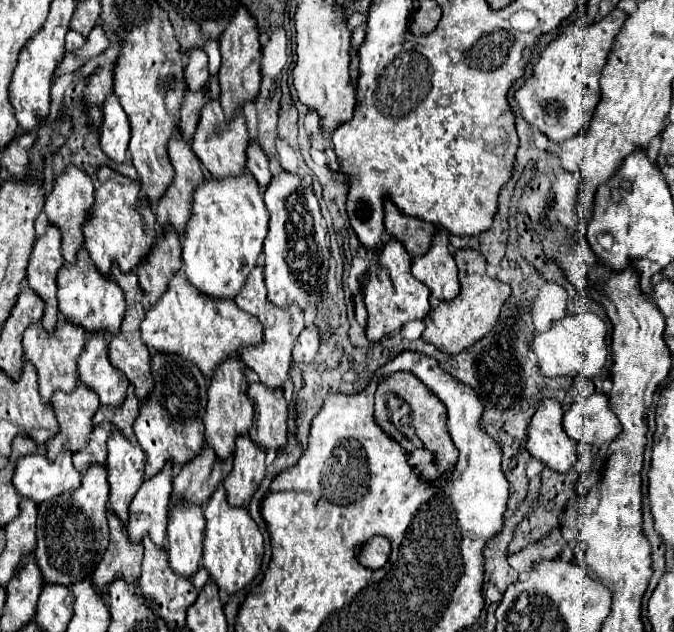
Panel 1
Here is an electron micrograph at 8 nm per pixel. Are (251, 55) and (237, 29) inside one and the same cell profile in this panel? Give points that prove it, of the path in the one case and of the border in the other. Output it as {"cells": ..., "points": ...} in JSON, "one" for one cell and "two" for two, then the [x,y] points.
{"cells":"one","points":[[238,60]]}

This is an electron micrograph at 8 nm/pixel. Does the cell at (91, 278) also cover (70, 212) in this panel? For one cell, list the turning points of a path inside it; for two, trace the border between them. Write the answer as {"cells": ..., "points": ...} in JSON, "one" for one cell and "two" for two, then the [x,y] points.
{"cells":"two","points":[[66,262],[68,262],[68,264],[74,264],[74,262],[76,261],[77,253],[80,252],[80,248],[84,246]]}

